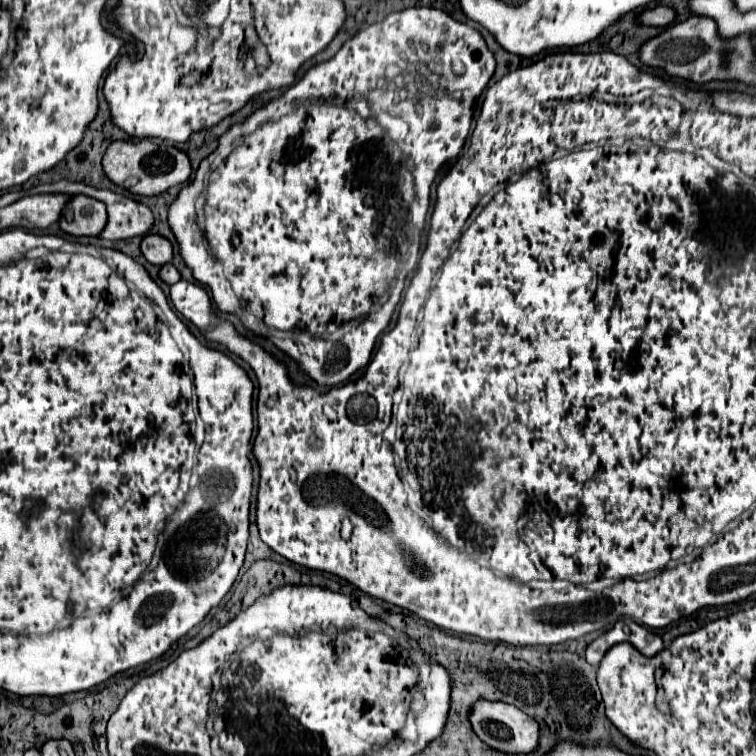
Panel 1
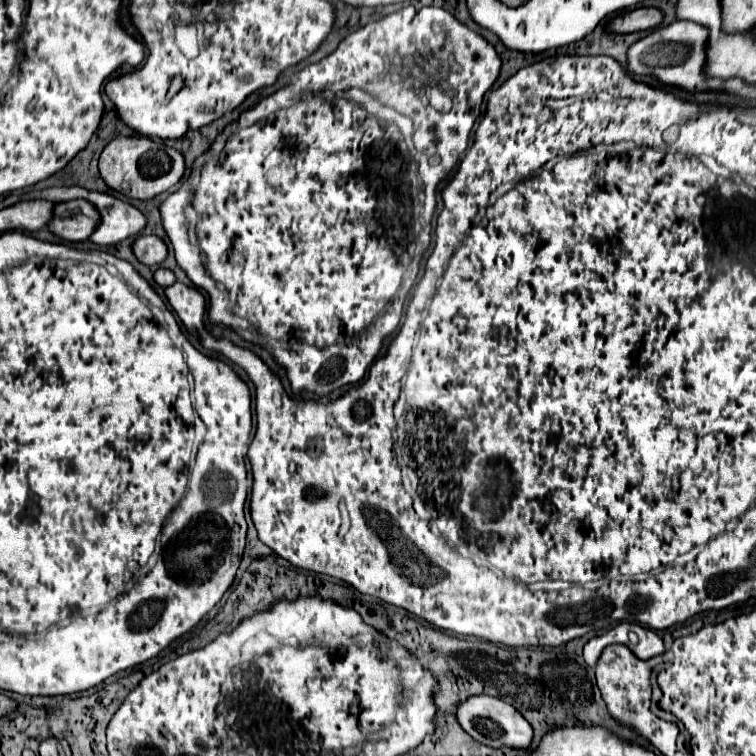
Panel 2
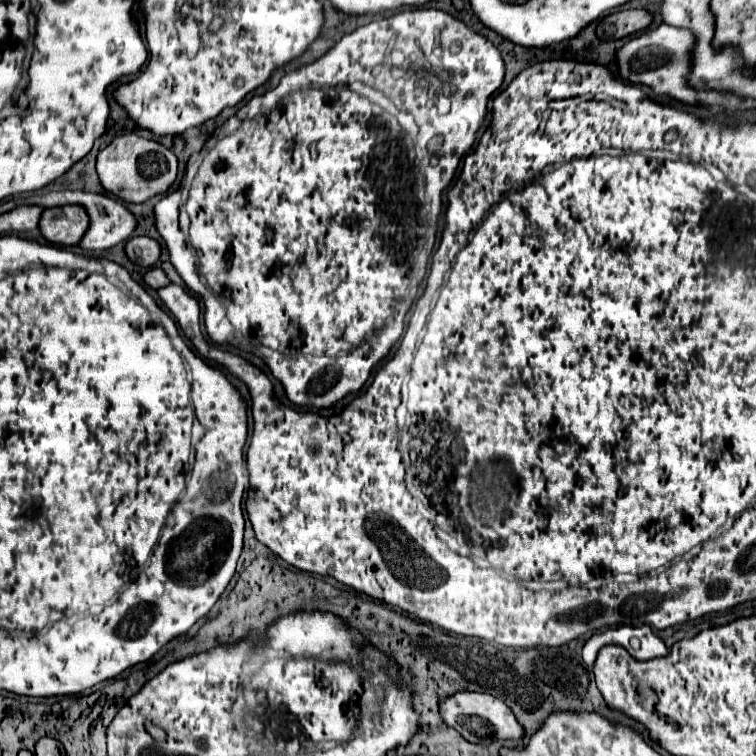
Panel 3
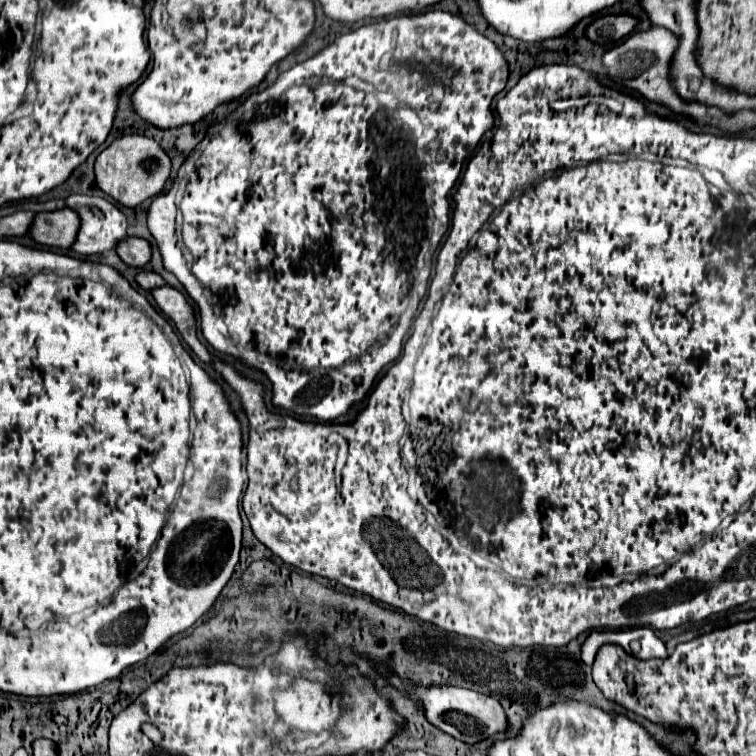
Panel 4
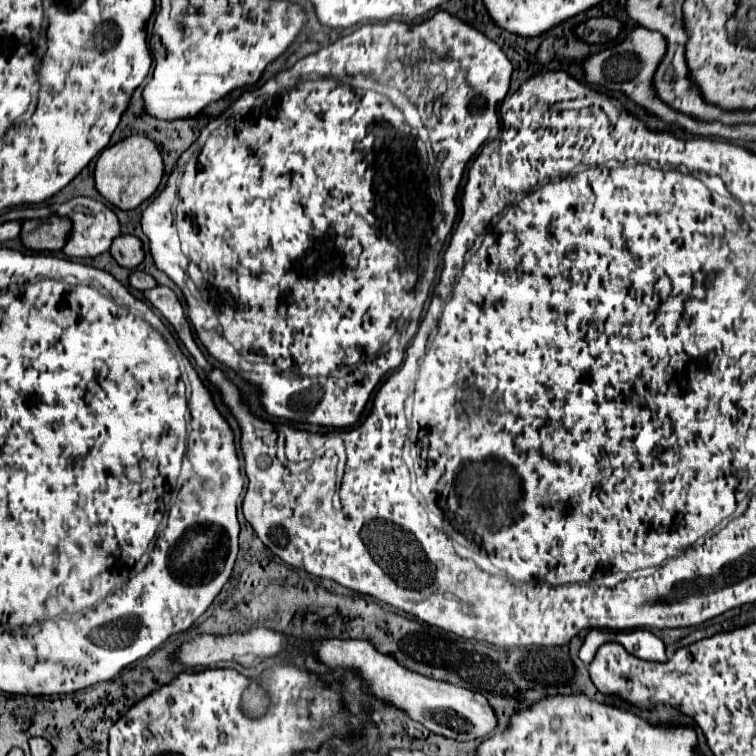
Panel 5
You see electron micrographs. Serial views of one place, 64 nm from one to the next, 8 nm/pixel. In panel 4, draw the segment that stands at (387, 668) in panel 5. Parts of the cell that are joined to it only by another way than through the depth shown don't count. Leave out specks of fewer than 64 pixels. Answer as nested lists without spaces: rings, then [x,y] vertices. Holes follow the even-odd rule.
[[[378,666],[378,670],[388,676],[388,680],[390,680],[392,686],[396,686],[398,690],[408,692],[414,698],[418,698],[418,700],[424,702],[428,722],[432,722],[436,728],[444,730],[446,734],[450,734],[450,736],[454,736],[454,738],[458,738],[462,742],[476,744],[480,740],[494,738],[496,734],[506,732],[510,728],[502,704],[496,698],[492,698],[492,696],[480,694],[480,692],[474,692],[474,690],[456,688],[456,686],[432,686],[432,688],[424,688],[424,686],[416,686],[416,684],[412,684],[408,680],[402,682],[398,676],[386,672],[382,666]]]

